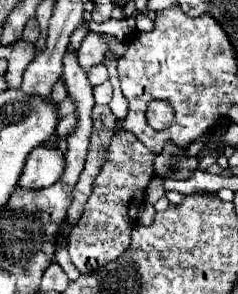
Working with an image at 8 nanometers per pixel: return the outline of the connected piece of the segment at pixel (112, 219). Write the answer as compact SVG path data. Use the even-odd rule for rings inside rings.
M119 129L111 139L107 161L103 163L93 183L93 191L85 203L83 215L67 241L69 257L79 273L87 275L97 271L105 263L117 259L129 247L133 223L137 223L139 207L145 203L145 189L153 179L153 159L155 153L125 129Z

